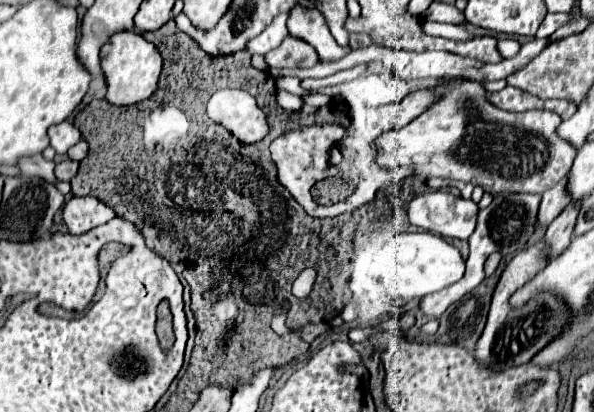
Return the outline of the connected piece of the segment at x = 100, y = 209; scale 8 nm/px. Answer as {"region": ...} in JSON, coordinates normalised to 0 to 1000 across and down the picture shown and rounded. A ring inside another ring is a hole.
{"region":[[[121,478],[108,507],[108,541],[121,570],[138,570],[192,527],[192,507],[162,478]]]}

